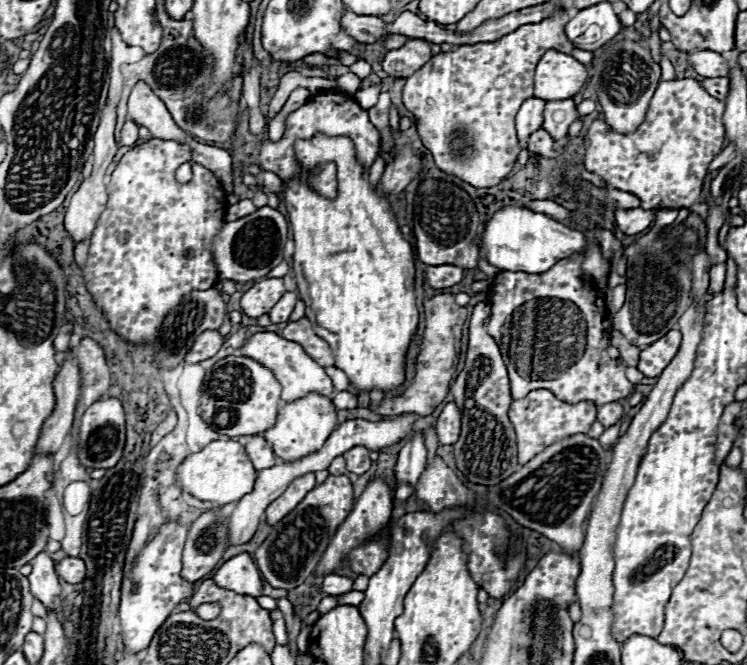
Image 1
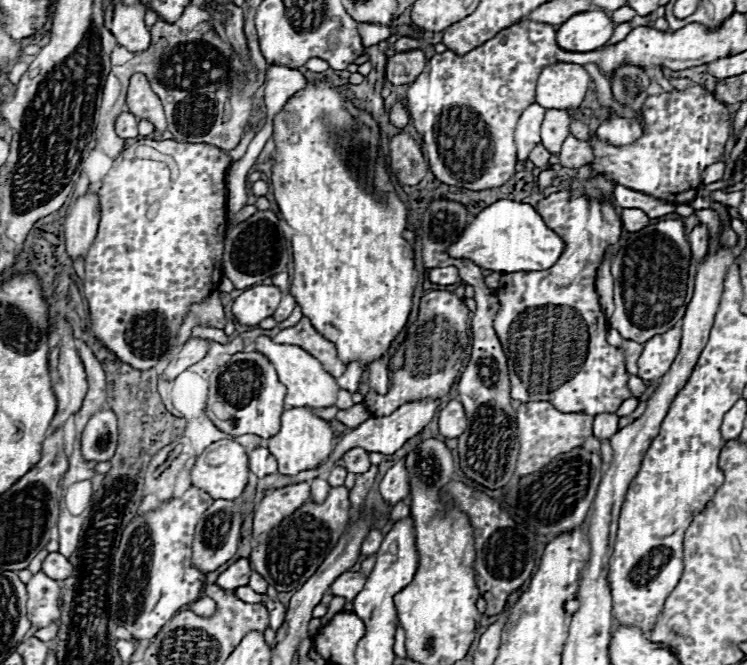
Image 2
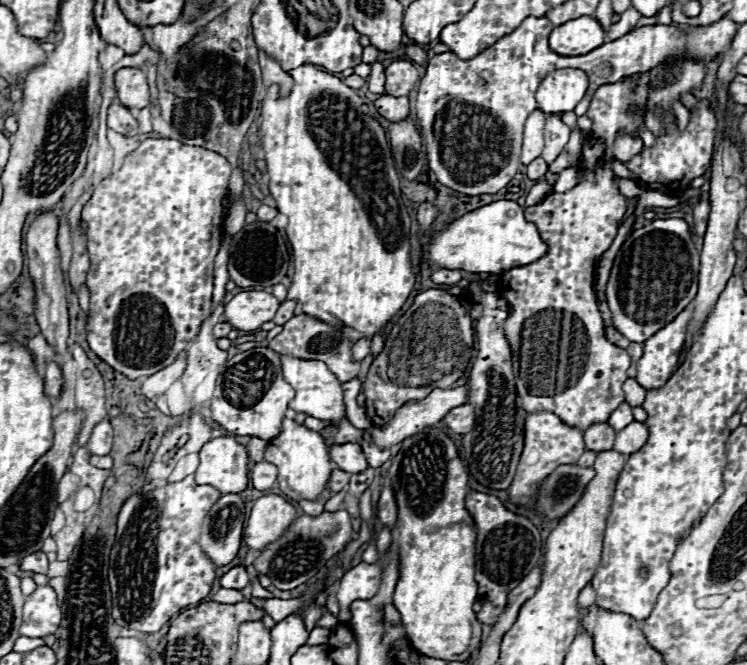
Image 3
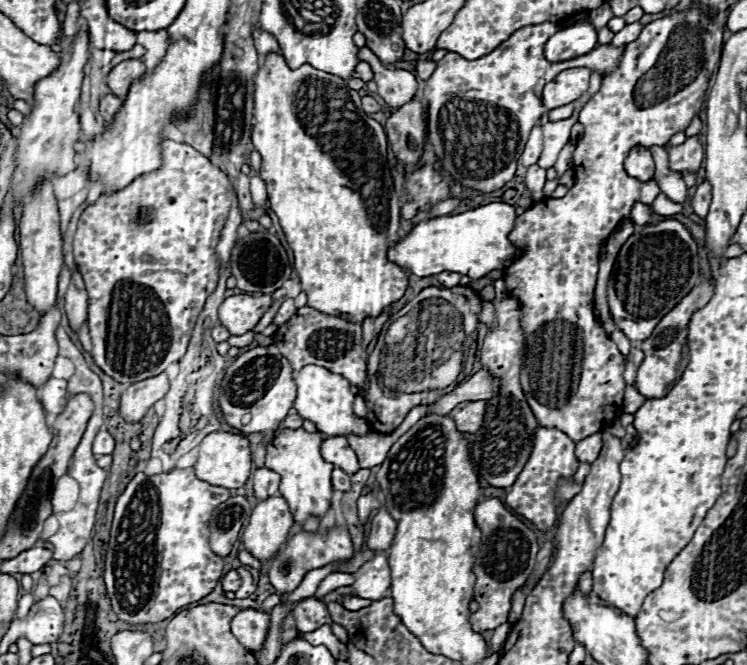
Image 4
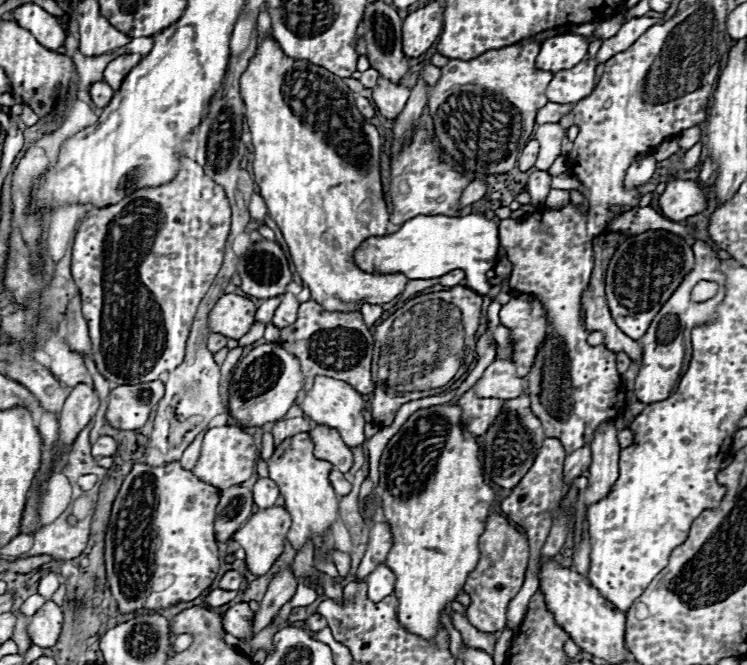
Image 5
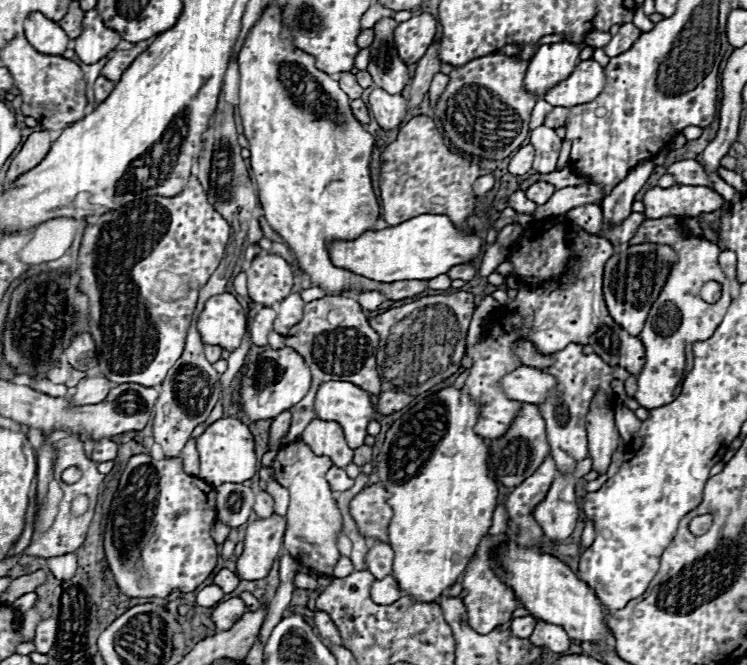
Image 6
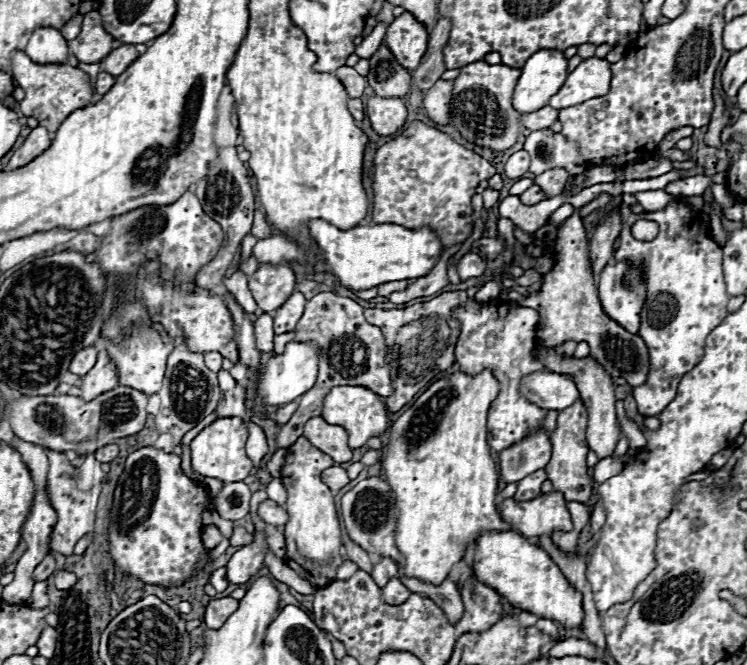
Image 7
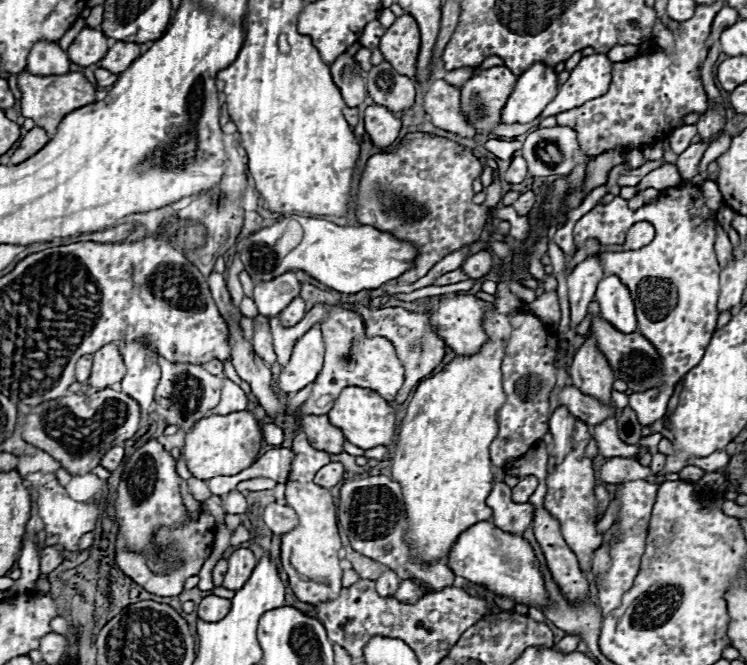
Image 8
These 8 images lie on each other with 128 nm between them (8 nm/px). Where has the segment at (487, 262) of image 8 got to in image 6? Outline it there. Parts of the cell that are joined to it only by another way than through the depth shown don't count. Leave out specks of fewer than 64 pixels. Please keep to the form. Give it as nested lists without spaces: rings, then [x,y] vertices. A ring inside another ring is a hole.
[[[464,262],[464,264],[452,266],[452,268],[448,270],[450,280],[464,280],[464,282],[470,282],[476,274],[478,274],[478,264],[474,264],[474,262]]]

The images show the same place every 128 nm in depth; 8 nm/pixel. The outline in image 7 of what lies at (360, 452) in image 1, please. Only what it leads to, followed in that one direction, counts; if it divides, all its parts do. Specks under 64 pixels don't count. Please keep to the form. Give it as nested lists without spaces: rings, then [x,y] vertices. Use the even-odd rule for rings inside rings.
[[[322,416],[310,418],[304,426],[304,436],[316,446],[318,450],[326,452],[334,462],[342,464],[352,458],[352,448],[348,446],[348,434],[342,426],[334,426],[324,422]]]

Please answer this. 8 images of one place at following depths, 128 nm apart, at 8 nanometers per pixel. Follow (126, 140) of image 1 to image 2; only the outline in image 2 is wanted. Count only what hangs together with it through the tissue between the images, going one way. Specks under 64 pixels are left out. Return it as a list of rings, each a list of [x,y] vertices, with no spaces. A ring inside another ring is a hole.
[[[120,112],[118,118],[116,118],[114,128],[116,128],[116,134],[124,140],[136,138],[138,136],[138,118],[130,112]]]

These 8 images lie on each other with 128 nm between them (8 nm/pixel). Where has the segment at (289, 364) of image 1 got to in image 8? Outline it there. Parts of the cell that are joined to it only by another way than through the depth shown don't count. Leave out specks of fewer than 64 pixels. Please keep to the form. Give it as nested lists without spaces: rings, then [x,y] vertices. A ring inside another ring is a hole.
[[[356,386],[344,388],[334,408],[328,412],[328,418],[336,428],[344,432],[344,438],[350,444],[362,450],[368,450],[374,446],[390,446],[394,440],[394,428],[396,428],[394,408],[370,388],[356,388]]]

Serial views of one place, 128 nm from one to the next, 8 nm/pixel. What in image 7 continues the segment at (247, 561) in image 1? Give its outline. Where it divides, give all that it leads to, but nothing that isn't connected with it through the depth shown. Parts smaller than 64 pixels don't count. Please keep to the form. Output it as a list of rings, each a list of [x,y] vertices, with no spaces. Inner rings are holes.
[[[226,568],[214,570],[212,576],[210,576],[210,582],[212,582],[212,586],[214,586],[218,592],[224,592],[226,586],[228,586],[228,580],[226,580]]]

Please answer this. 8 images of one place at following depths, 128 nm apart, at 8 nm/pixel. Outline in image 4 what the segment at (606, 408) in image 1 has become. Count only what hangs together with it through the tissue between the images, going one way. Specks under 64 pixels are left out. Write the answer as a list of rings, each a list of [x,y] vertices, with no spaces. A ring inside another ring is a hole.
[[[602,432],[600,434],[592,434],[592,436],[576,442],[574,454],[576,454],[576,458],[580,462],[588,462],[590,464],[590,462],[594,462],[598,458],[600,450],[602,450]]]

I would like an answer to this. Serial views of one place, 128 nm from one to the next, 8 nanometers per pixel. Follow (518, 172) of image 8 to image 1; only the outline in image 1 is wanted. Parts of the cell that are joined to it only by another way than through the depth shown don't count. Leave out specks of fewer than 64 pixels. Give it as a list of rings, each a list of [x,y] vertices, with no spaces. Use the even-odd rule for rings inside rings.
[[[528,98],[516,114],[516,134],[518,134],[518,142],[520,142],[522,150],[526,148],[528,136],[542,128],[544,104],[546,102],[540,102],[540,98]]]

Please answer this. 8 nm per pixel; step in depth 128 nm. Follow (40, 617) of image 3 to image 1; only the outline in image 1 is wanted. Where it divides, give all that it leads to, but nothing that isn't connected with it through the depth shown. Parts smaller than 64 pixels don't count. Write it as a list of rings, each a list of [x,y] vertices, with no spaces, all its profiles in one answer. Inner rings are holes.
[[[40,552],[32,560],[32,574],[28,576],[28,580],[32,596],[40,600],[48,610],[54,610],[54,598],[60,594],[60,582],[48,552]]]

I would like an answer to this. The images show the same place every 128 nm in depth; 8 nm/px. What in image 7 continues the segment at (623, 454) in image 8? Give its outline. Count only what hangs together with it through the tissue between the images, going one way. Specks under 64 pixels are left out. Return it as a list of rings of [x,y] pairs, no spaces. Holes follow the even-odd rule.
[[[540,348],[540,352],[536,352],[540,362],[544,362],[544,366],[559,374],[568,374],[574,378],[574,384],[576,388],[580,390],[580,396],[582,396],[582,402],[588,410],[588,428],[586,428],[586,440],[588,440],[588,446],[590,450],[596,452],[598,458],[606,458],[606,456],[612,456],[614,454],[614,448],[622,436],[620,432],[620,424],[618,424],[618,418],[616,418],[616,410],[614,410],[614,404],[616,404],[616,398],[614,398],[614,380],[610,378],[610,374],[596,362],[596,358],[592,356],[586,356],[586,358],[568,358],[561,359],[556,354],[554,348]]]

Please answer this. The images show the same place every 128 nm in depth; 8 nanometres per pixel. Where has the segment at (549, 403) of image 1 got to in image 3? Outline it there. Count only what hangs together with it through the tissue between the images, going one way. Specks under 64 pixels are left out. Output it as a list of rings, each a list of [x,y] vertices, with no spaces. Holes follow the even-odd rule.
[[[540,412],[540,414],[528,414],[526,416],[526,436],[524,436],[524,452],[520,456],[518,472],[514,476],[514,482],[510,484],[510,502],[522,508],[534,508],[536,496],[540,484],[546,480],[550,472],[554,472],[562,464],[576,464],[578,458],[584,454],[584,440],[580,430],[572,430],[556,418],[552,412]]]

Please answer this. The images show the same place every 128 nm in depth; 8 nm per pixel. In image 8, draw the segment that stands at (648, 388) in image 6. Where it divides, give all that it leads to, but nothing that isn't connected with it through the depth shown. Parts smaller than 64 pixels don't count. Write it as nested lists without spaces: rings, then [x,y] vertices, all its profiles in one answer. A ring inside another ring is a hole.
[[[686,182],[664,188],[654,202],[648,202],[638,210],[630,210],[626,200],[616,196],[608,204],[596,204],[574,226],[574,244],[578,250],[584,248],[590,238],[600,242],[602,250],[590,256],[600,258],[604,276],[618,276],[628,288],[634,300],[640,334],[656,346],[660,358],[664,360],[664,386],[660,390],[646,390],[644,394],[630,394],[628,406],[636,412],[642,426],[652,426],[666,416],[674,384],[682,380],[696,362],[700,362],[704,346],[708,346],[708,338],[714,334],[718,320],[716,298],[720,290],[720,266],[714,254],[716,228],[712,218],[714,214],[706,206],[700,186]],[[636,222],[650,222],[654,226],[656,236],[648,246],[622,252],[606,250],[608,246],[622,246],[630,224]]]

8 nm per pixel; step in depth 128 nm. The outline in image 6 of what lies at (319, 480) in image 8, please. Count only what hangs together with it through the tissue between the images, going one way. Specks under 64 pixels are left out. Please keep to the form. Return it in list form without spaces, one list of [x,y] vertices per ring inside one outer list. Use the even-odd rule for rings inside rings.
[[[332,466],[332,468],[326,472],[326,480],[330,482],[330,488],[332,488],[334,492],[344,492],[344,490],[348,490],[348,488],[354,484],[354,480],[348,478],[348,474],[346,474],[342,468],[338,468],[338,466]]]

